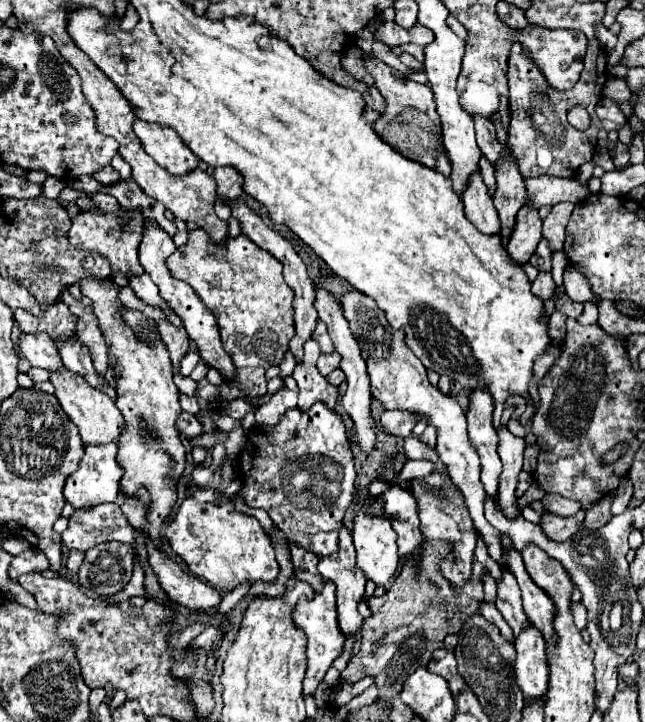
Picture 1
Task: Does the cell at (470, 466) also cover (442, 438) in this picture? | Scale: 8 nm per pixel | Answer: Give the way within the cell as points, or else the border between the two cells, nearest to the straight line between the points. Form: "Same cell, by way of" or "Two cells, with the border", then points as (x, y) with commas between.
Same cell, by way of (469, 452)

